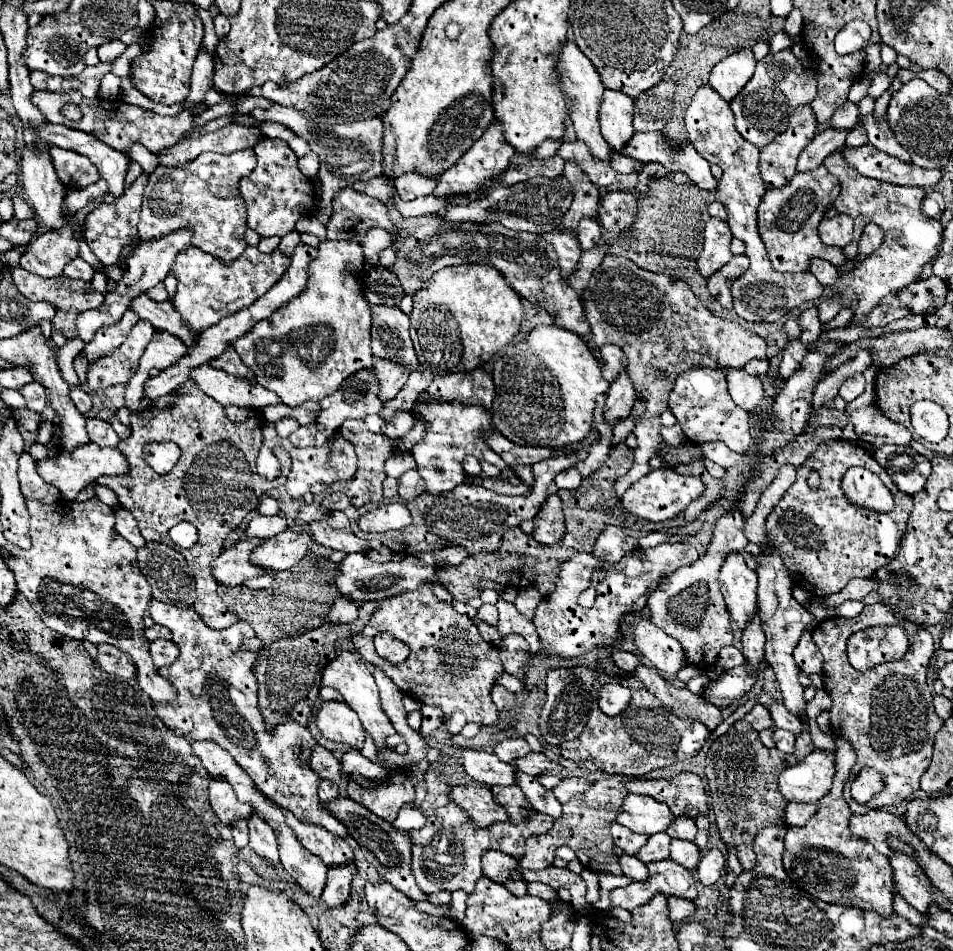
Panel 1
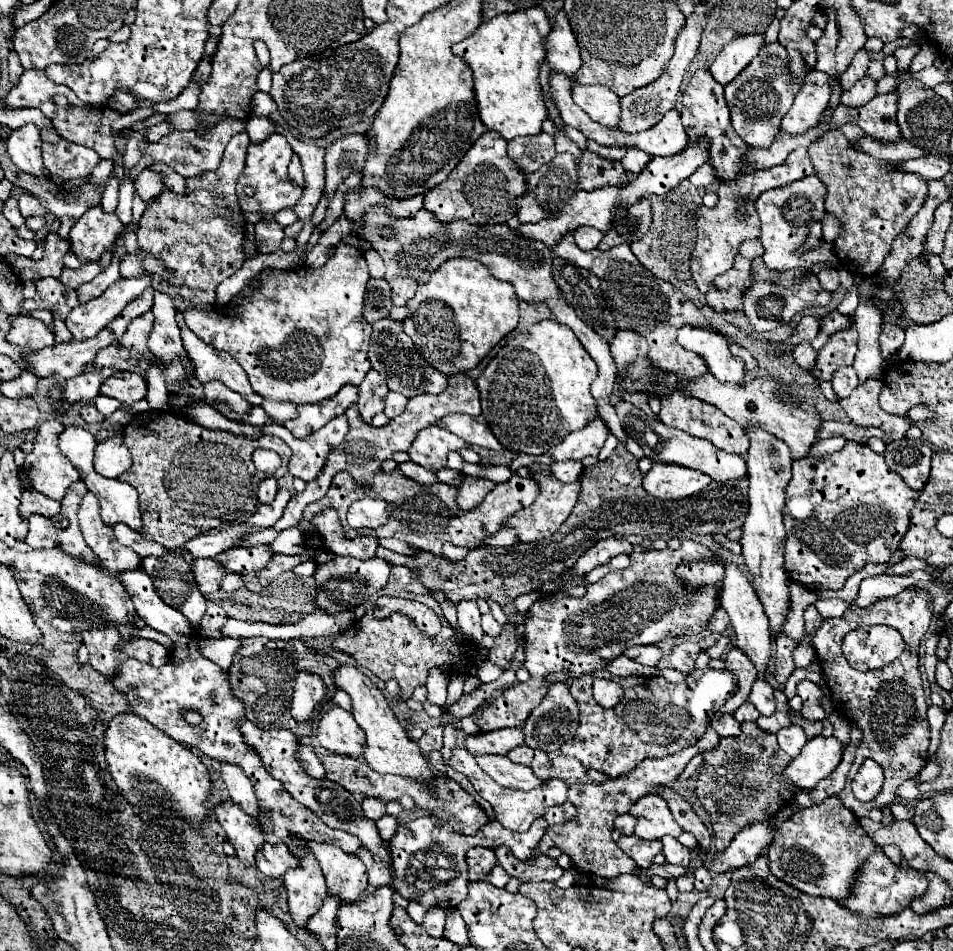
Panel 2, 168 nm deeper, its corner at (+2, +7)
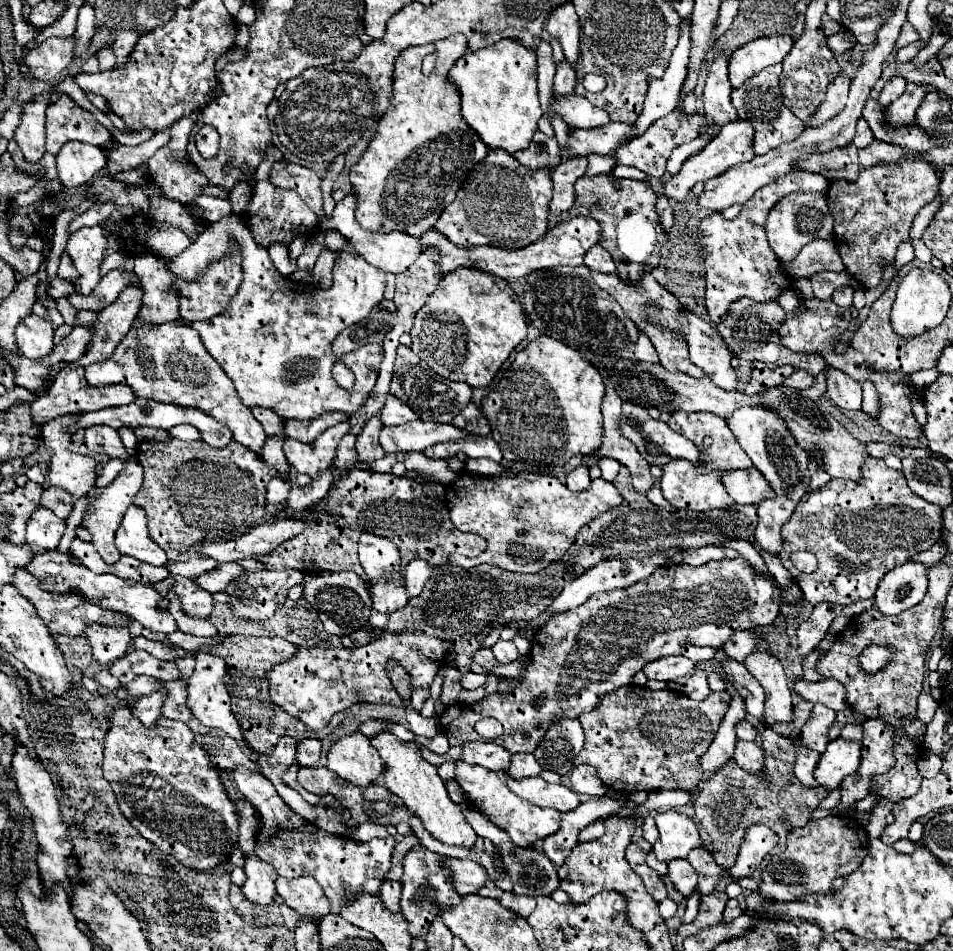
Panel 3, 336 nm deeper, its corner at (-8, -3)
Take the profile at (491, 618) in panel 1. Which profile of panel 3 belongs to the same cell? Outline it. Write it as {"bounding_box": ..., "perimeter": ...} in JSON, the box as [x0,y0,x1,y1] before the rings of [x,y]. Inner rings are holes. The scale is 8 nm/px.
{"bounding_box":[492,640,518,662],"perimeter":[[[498,640],[492,646],[492,652],[494,652],[498,662],[512,662],[518,658],[518,650],[516,650],[514,642],[510,642],[510,640]]]}

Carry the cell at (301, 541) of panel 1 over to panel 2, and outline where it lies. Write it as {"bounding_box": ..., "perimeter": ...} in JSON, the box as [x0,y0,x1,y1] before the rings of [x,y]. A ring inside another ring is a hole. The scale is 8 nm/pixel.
{"bounding_box":[216,546,272,574],"perimeter":[[[268,546],[230,548],[230,552],[222,552],[216,558],[218,558],[218,564],[222,564],[222,568],[226,568],[226,572],[246,574],[246,572],[262,570],[270,562],[272,552],[268,550]]]}

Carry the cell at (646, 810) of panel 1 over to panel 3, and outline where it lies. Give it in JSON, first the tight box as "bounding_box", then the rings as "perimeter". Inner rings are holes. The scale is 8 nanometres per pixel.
{"bounding_box":[654,810,700,862],"perimeter":[[[674,810],[658,812],[656,826],[660,838],[654,844],[654,854],[662,862],[686,858],[692,848],[700,846],[698,828],[686,814],[678,814]]]}

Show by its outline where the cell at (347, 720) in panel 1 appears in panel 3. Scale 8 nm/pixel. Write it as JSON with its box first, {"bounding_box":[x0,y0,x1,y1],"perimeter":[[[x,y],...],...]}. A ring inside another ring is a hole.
{"bounding_box":[326,730,384,786],"perimeter":[[[358,730],[342,736],[330,748],[326,758],[328,758],[326,766],[332,772],[336,772],[338,776],[358,786],[366,786],[374,782],[384,768],[384,762],[380,762],[378,750]]]}

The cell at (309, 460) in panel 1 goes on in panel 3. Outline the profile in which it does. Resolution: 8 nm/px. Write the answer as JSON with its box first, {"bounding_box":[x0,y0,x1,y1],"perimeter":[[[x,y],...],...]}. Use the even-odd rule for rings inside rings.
{"bounding_box":[284,422,350,478],"perimeter":[[[340,422],[332,428],[328,428],[320,438],[316,438],[310,444],[286,438],[284,440],[284,454],[290,462],[290,466],[296,468],[296,472],[316,478],[318,474],[322,474],[330,468],[336,446],[348,432],[350,432],[350,424]]]}

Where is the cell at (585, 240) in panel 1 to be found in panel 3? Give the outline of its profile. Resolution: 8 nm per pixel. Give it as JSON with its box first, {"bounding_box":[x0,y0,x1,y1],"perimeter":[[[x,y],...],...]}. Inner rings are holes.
{"bounding_box":[584,244,616,274],"perimeter":[[[600,244],[592,246],[592,248],[584,254],[584,264],[586,264],[590,270],[596,270],[596,272],[602,272],[602,274],[612,274],[612,272],[616,272],[616,266],[614,266],[612,256],[610,256],[608,250],[604,250]]]}

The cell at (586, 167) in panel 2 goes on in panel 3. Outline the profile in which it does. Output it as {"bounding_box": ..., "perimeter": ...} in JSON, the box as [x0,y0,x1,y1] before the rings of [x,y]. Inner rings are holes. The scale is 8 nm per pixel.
{"bounding_box":[570,172,664,282],"perimeter":[[[612,172],[598,176],[582,176],[576,182],[576,204],[570,210],[570,216],[588,214],[596,218],[602,226],[600,244],[612,254],[616,270],[622,278],[632,282],[638,280],[642,270],[652,270],[660,262],[660,248],[664,244],[664,232],[656,214],[656,194],[648,182],[614,178]]]}

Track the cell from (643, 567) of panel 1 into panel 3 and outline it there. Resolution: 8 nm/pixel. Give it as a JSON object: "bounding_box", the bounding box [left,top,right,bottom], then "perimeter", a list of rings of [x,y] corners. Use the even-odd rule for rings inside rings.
{"bounding_box":[440,556,780,754],"perimeter":[[[740,556],[734,560],[710,560],[702,566],[660,566],[660,570],[650,574],[644,582],[594,594],[580,608],[556,614],[532,636],[526,678],[518,682],[514,690],[506,694],[488,694],[484,700],[472,706],[446,708],[440,718],[440,726],[446,730],[450,746],[460,742],[484,740],[474,730],[474,724],[484,716],[492,716],[504,726],[504,734],[494,740],[496,744],[504,746],[512,754],[534,752],[540,738],[544,736],[548,726],[552,726],[552,722],[558,722],[560,718],[578,718],[584,710],[592,710],[592,706],[596,706],[604,694],[618,690],[620,686],[632,684],[634,674],[642,670],[644,664],[664,656],[676,656],[682,652],[686,644],[720,648],[736,630],[772,624],[778,616],[778,598],[780,592],[776,592],[774,580],[754,572],[750,564]]]}

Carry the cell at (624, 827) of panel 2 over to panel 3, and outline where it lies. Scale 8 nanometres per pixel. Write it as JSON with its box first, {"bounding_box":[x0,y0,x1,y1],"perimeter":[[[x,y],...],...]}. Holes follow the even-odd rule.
{"bounding_box":[642,818,658,844],"perimeter":[[[644,818],[644,824],[642,824],[642,838],[646,840],[646,842],[650,842],[650,844],[654,844],[656,842],[656,838],[658,838],[658,830],[656,830],[656,824],[654,824],[654,818]]]}

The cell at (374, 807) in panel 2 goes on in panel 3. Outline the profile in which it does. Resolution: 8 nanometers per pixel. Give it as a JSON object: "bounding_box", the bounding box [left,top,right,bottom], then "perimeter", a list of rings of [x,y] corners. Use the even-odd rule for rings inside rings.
{"bounding_box":[352,822,388,842],"perimeter":[[[366,822],[366,824],[360,824],[356,834],[352,834],[352,840],[358,840],[358,842],[368,842],[372,838],[384,838],[388,836],[388,832],[380,832],[380,826],[378,824],[372,824],[372,822]]]}

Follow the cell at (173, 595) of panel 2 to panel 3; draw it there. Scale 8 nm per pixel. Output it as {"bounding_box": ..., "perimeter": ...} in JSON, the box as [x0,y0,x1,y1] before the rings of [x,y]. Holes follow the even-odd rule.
{"bounding_box":[168,590,218,636],"perimeter":[[[176,590],[168,592],[168,610],[172,612],[178,628],[186,634],[194,634],[194,636],[216,636],[218,630],[214,628],[214,624],[208,618],[198,618],[198,616],[188,616],[182,606],[180,606],[180,596],[176,594]]]}

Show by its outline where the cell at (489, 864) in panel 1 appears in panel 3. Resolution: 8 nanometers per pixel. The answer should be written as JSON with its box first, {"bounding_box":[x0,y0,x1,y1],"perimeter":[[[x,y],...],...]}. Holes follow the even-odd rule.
{"bounding_box":[446,858,488,896],"perimeter":[[[450,858],[450,860],[446,860],[446,866],[452,870],[452,880],[456,882],[458,894],[462,894],[462,896],[478,892],[484,886],[484,882],[488,880],[488,872],[484,870],[484,866],[480,866],[474,860]]]}

